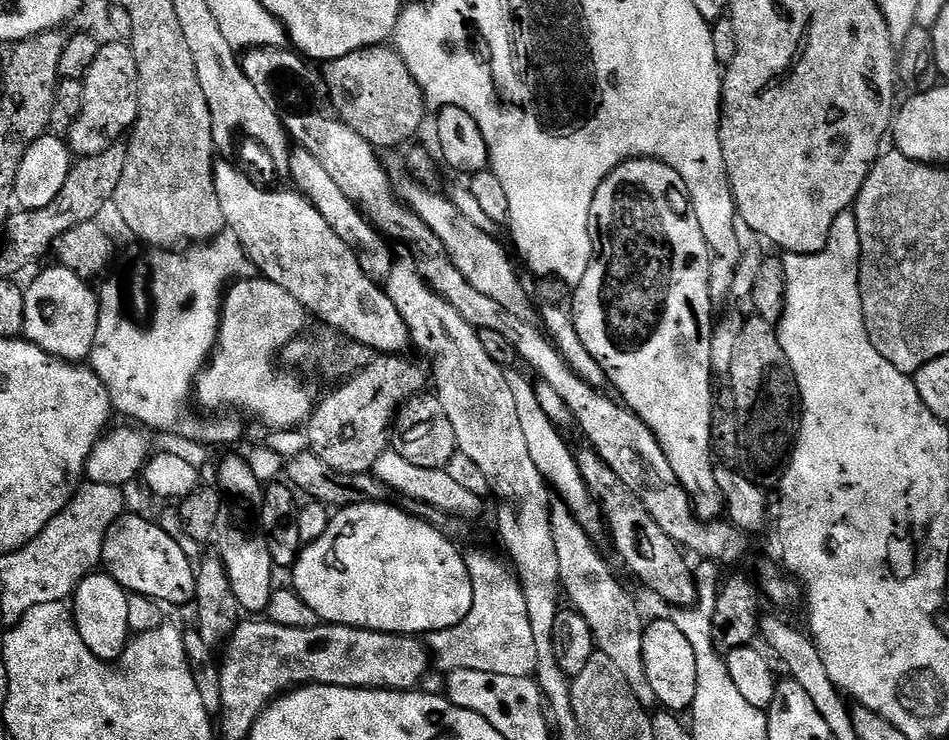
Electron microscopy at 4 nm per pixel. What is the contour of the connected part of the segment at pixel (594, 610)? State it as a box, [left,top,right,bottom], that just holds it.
[552,502,656,706]

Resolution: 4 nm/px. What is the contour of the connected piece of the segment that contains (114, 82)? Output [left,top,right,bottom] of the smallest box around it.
[66,42,140,158]

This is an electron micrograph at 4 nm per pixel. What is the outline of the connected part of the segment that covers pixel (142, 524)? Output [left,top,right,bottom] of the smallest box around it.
[102,514,196,606]

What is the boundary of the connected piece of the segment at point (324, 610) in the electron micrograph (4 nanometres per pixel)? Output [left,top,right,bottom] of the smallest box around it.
[290,502,474,636]

